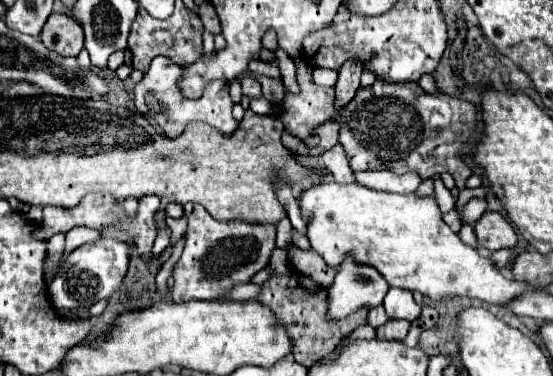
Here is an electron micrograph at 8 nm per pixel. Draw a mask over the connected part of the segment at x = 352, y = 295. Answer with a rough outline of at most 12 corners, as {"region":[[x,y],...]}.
{"region":[[345,259],[329,287],[329,317],[377,307],[389,291],[369,265]]}

